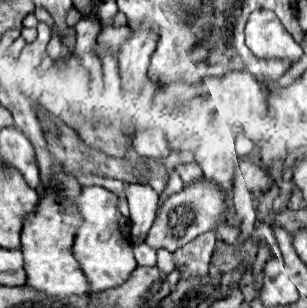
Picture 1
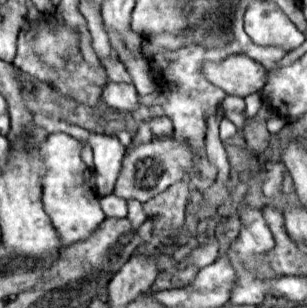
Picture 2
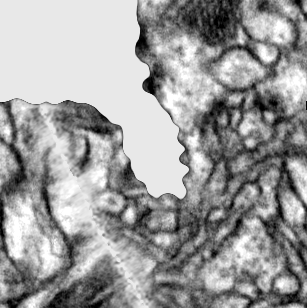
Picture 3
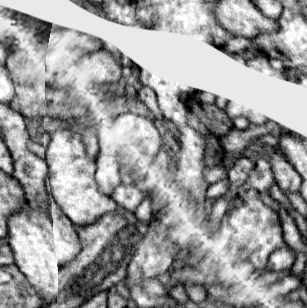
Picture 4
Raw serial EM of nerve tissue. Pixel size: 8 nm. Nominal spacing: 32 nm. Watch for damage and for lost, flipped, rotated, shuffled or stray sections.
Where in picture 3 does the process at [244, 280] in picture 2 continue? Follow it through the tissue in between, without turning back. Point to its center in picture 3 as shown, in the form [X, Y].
[247, 288]

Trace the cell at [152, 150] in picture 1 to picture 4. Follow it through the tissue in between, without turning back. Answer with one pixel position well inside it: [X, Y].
[99, 67]

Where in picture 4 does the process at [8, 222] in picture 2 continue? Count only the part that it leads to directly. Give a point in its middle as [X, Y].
[51, 268]

